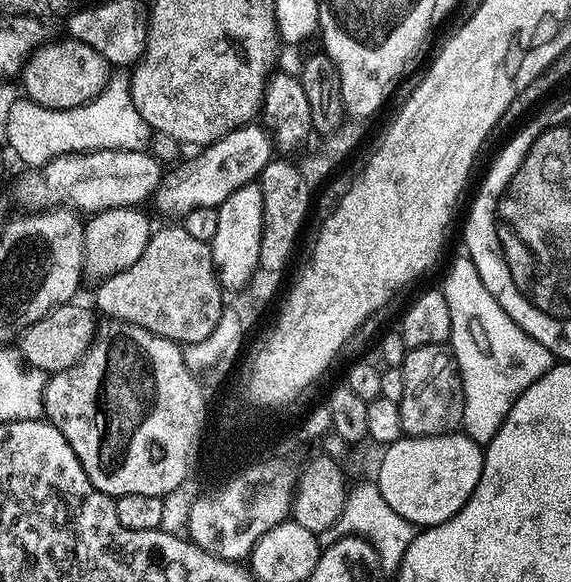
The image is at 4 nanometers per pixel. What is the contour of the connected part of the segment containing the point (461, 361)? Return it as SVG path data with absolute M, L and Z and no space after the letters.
M471 257L456 258L448 270L448 306L451 308L452 336L450 350L460 367L460 378L464 381L464 417L463 431L476 442L487 444L498 432L498 428L506 420L512 405L554 364L553 351L540 342L535 333L527 334L519 326L517 319L509 314L506 307L500 303L499 297L488 291L489 283L484 280Z

